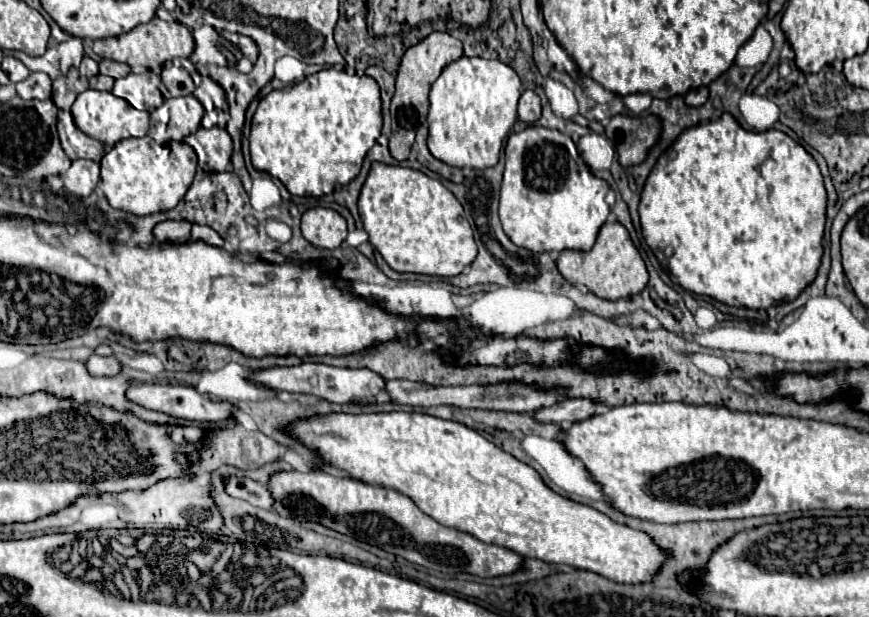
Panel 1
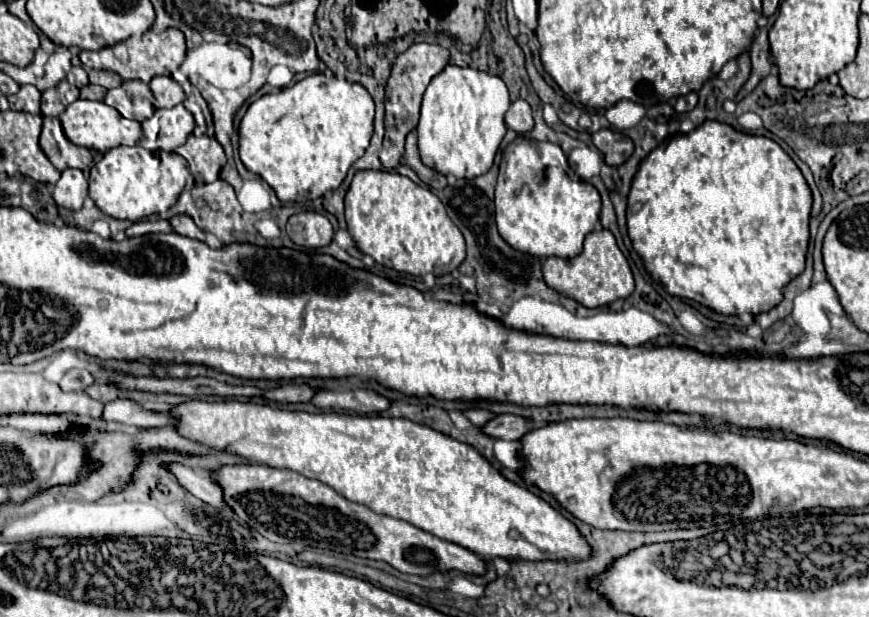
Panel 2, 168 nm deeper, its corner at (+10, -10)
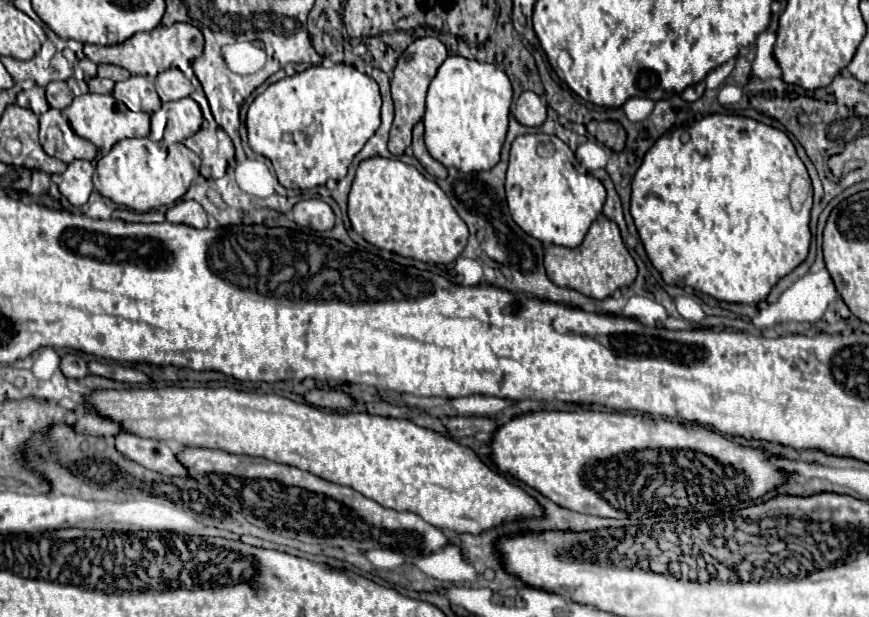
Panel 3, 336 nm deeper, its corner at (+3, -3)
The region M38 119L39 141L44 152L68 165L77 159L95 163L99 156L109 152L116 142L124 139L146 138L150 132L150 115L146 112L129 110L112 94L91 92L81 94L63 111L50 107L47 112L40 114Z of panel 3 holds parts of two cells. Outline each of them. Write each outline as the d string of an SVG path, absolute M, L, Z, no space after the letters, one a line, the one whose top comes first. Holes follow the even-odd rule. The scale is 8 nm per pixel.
M87 92L74 98L69 107L62 111L69 125L78 136L89 140L98 148L99 156L109 152L116 142L124 139L146 138L149 136L150 115L146 112L133 112L116 100L112 94Z
M50 107L38 119L39 141L47 155L68 165L77 159L93 163L99 159L98 148L89 140L75 134L62 111Z

